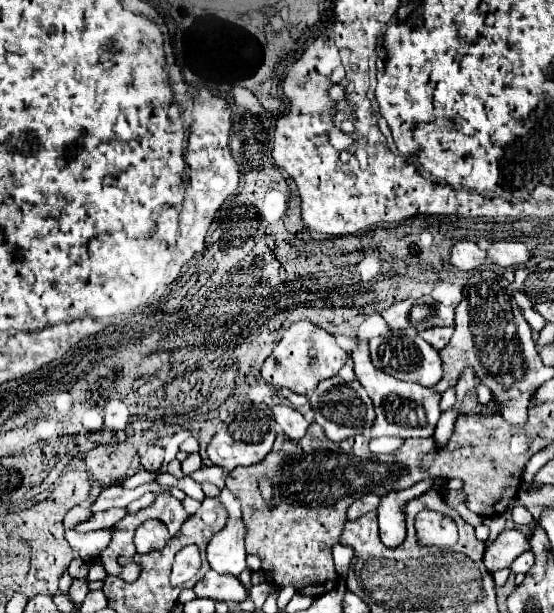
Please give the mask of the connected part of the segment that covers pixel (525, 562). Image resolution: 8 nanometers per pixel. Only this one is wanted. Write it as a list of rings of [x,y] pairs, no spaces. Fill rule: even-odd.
[[[526,550],[524,554],[520,554],[514,560],[514,564],[510,568],[512,568],[512,572],[524,572],[526,574],[532,566],[534,566],[534,554],[532,554],[532,550]]]

